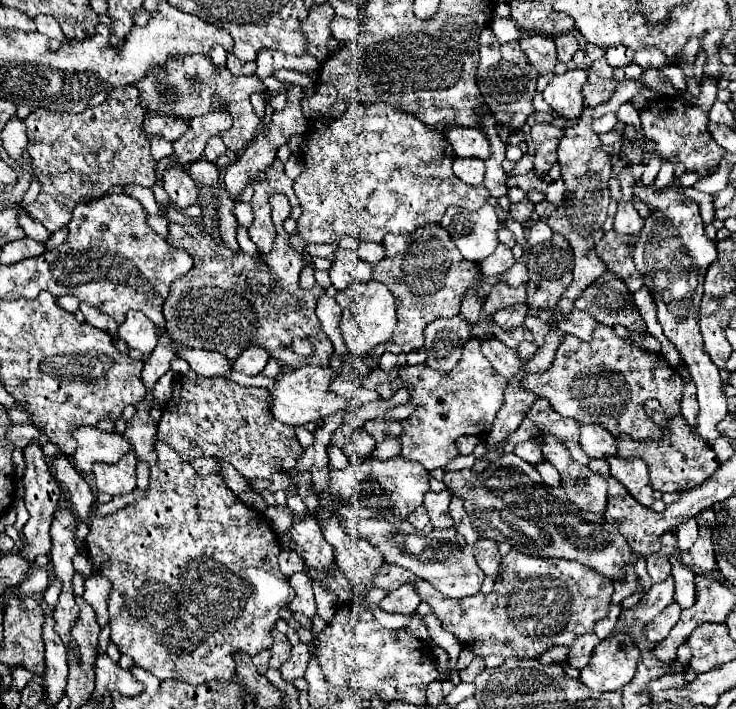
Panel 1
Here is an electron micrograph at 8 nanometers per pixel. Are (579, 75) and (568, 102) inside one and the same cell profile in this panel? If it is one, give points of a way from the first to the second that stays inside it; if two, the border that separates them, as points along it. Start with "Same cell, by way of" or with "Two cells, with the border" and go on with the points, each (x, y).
Same cell, by way of (573, 89)

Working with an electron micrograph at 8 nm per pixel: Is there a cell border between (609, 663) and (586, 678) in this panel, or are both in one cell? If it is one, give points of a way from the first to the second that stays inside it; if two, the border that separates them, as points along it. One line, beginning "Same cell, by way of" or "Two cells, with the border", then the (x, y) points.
Same cell, by way of (590, 678)

